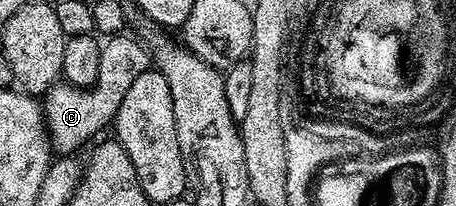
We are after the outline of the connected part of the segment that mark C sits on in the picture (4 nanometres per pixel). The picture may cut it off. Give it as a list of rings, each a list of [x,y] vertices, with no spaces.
[[[127,35],[112,36],[103,44],[101,70],[92,88],[75,88],[72,84],[59,82],[42,97],[43,119],[47,122],[47,134],[56,153],[75,154],[86,140],[94,141],[94,136],[114,121],[137,74],[145,74],[152,67],[150,51]]]

